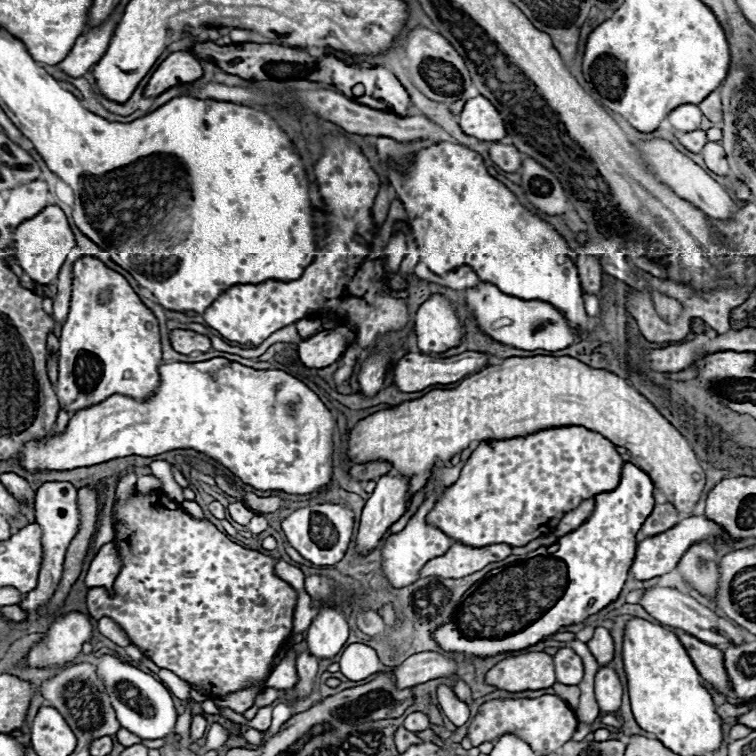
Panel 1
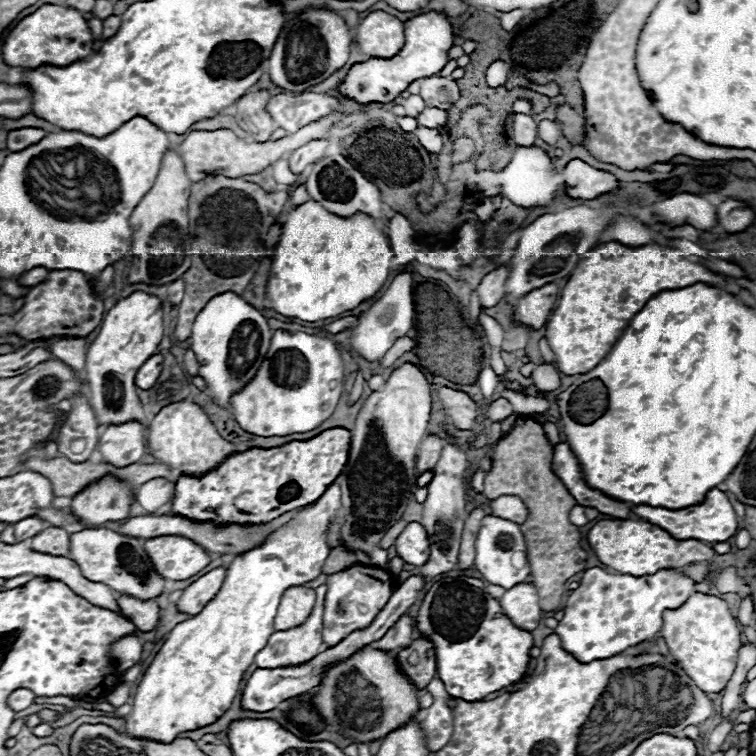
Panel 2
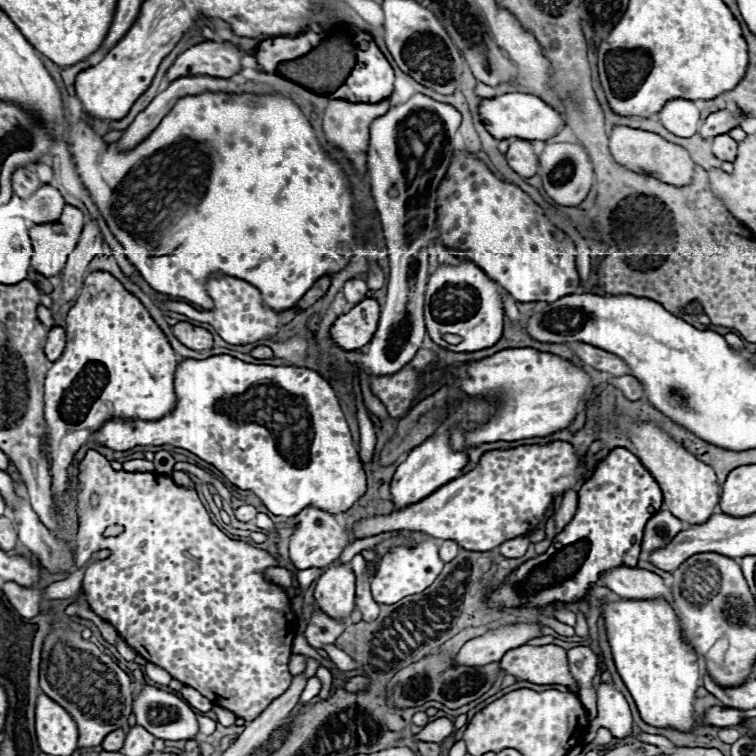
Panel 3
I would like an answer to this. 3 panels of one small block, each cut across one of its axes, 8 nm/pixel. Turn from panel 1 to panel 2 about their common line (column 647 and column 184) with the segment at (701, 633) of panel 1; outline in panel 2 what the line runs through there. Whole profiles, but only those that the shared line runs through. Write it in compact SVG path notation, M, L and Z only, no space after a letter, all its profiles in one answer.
M226 566L214 568L208 574L204 574L202 578L198 578L196 582L192 582L190 586L186 586L180 600L176 602L178 610L188 612L192 616L198 614L206 606L206 602L210 602L218 594L218 590L222 588L222 582L226 578L226 570L228 570Z

